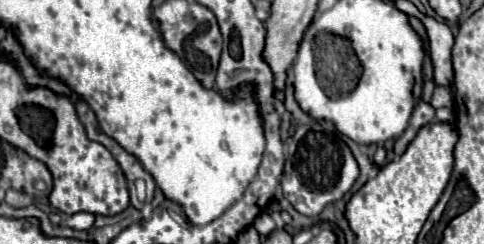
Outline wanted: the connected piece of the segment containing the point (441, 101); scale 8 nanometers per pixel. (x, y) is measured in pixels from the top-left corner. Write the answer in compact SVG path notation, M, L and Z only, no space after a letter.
M436 85L430 105L434 109L438 109L438 107L452 107L452 89L450 87L442 87L442 85Z

